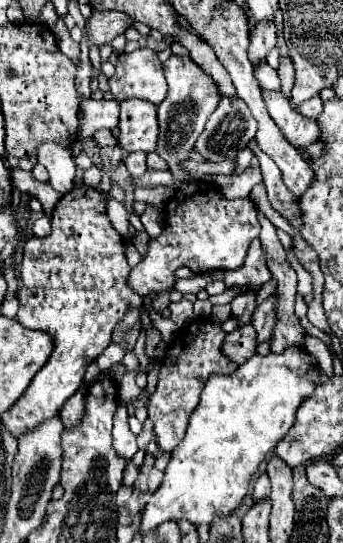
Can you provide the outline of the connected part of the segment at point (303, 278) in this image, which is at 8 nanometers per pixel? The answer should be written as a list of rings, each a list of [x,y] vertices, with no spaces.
[[[288,253],[288,261],[296,269],[296,273],[298,273],[298,295],[312,293],[312,277],[310,277],[310,273],[296,261],[294,253]]]

